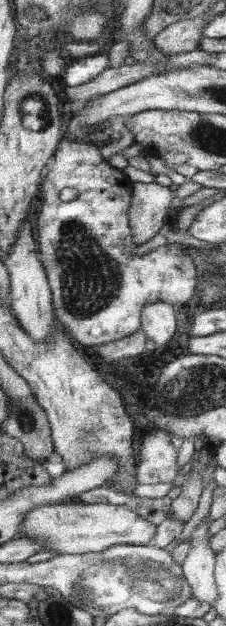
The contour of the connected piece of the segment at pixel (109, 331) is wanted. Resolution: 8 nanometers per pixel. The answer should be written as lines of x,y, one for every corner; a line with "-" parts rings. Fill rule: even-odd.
63,140
43,184
43,205
37,218
42,262
52,283
57,320
83,348
104,345
135,333
143,324
141,316
149,302
165,302
179,307
186,306
187,300
195,296
198,270
192,255
187,256
181,244
157,247
143,256
133,255
132,250
141,244
134,238
129,215
131,180
121,170
109,166
109,162
101,158
97,146
-
65,188
77,190
79,196
71,202
62,202
59,193

